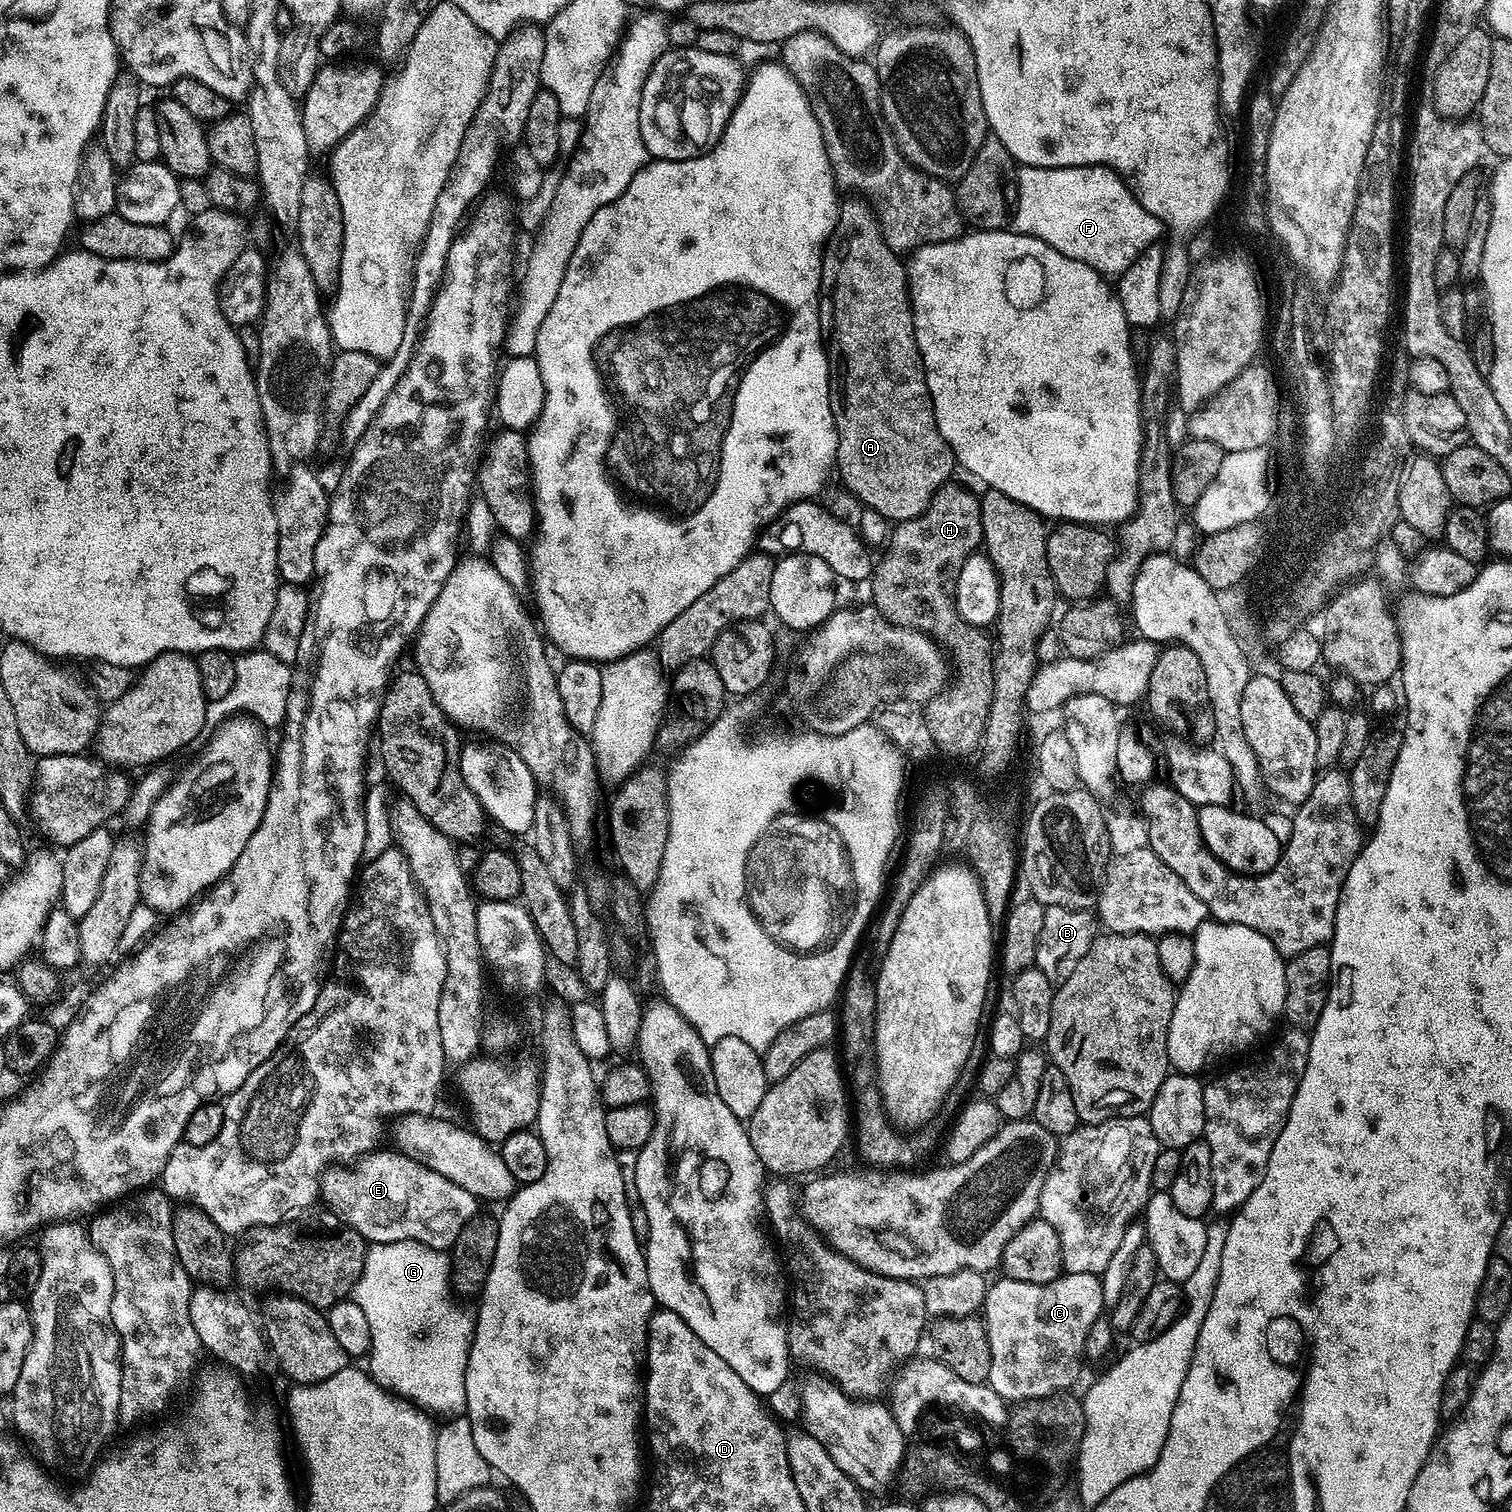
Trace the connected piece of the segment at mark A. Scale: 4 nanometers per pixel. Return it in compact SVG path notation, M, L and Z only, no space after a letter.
M844 198L840 200L840 216L836 219L836 230L830 237L831 243L836 243L836 281L832 284L832 341L826 344L828 362L834 373L834 388L838 393L838 400L844 403L843 412L836 417L836 462L835 471L840 472L844 484L861 500L860 504L865 508L873 508L884 516L888 522L899 522L918 518L930 506L934 494L944 484L953 479L952 471L957 471L956 455L950 450L946 438L938 430L938 422L934 418L932 409L932 393L928 377L924 374L924 363L918 350L916 331L912 321L912 302L908 294L908 274L903 259L884 241L884 235L880 229L880 222L868 201L863 198Z

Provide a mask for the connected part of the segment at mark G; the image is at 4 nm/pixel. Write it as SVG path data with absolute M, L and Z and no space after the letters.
M403 1240L372 1244L365 1251L359 1281L350 1294L355 1304L366 1310L366 1322L370 1322L372 1351L367 1357L366 1368L372 1379L436 1418L463 1417L468 1410L466 1362L470 1358L476 1321L473 1313L452 1301L452 1292L454 1279L449 1253L419 1244L417 1240Z

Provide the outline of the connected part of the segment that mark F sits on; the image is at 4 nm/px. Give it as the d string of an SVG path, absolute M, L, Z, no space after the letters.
M1087 164L1077 168L1024 166L1016 176L1016 213L1011 213L1011 231L1033 236L1066 254L1086 262L1105 278L1118 278L1147 248L1166 232L1150 210L1136 201L1131 188L1111 168Z

